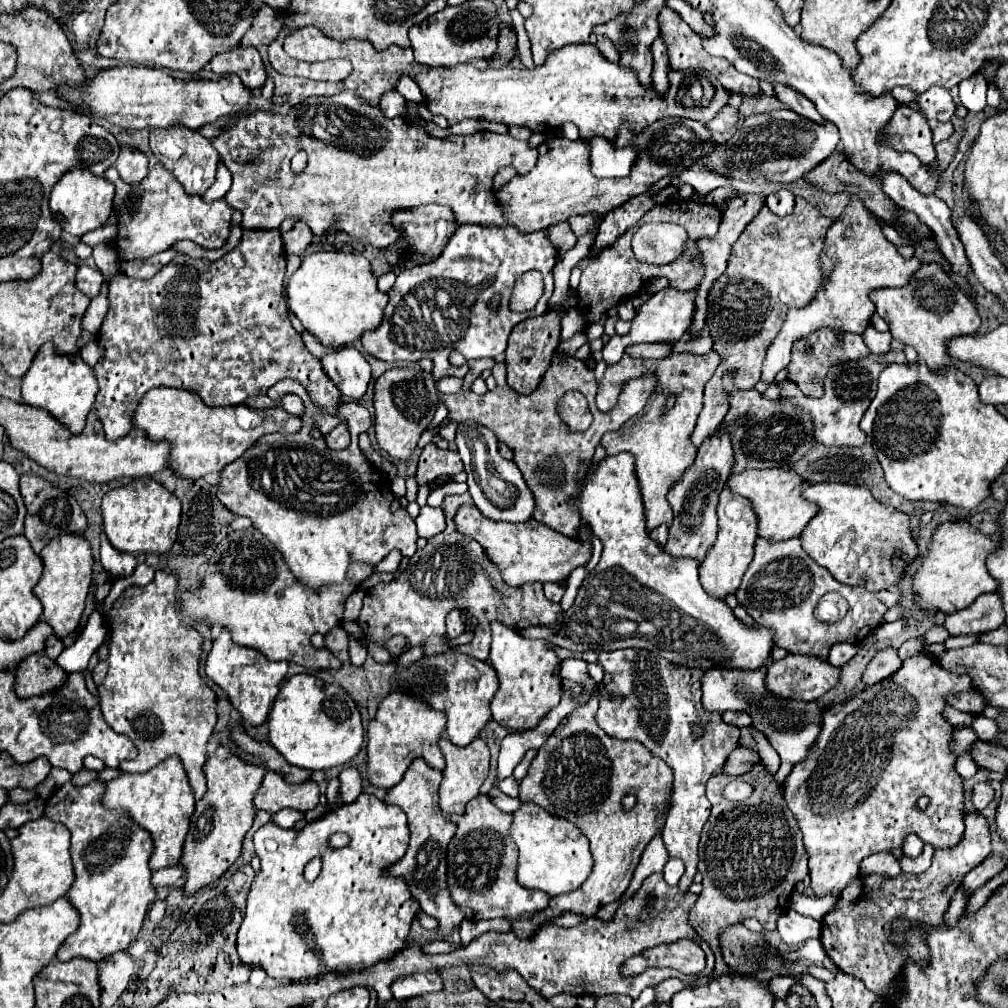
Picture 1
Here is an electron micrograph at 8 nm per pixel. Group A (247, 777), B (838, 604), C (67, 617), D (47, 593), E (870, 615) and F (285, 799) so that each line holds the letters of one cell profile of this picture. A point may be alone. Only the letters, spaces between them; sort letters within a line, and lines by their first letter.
A
B
C D
E
F

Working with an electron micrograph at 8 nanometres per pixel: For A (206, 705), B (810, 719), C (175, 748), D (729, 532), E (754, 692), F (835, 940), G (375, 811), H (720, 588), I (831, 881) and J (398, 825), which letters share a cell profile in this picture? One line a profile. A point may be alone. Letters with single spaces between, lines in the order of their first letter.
A C
B E
D H
F
G J
I

